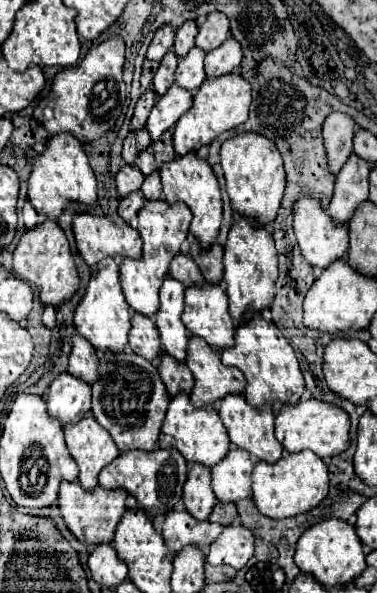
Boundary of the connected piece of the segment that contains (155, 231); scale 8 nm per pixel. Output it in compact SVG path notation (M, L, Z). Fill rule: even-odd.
M147 200L145 206L137 212L137 218L139 218L137 230L143 238L143 252L139 258L125 258L121 262L119 280L129 306L139 314L153 316L159 308L159 286L169 272L169 262L179 252L179 246L187 238L191 210L187 208L185 202L169 204L165 200Z

